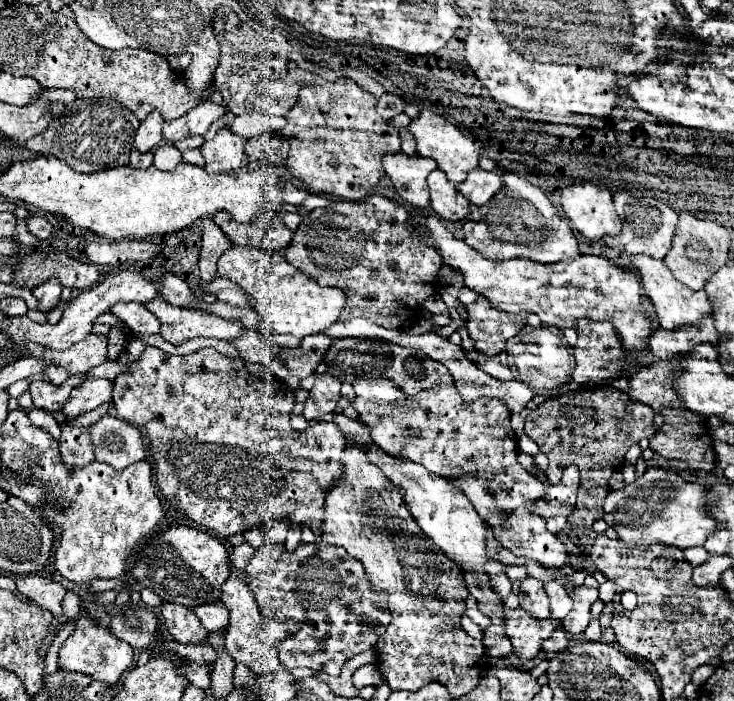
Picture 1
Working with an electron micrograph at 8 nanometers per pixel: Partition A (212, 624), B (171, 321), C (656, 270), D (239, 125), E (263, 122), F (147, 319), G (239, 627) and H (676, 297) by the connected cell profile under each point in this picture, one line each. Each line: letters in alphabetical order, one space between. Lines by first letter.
A
B
C H
D E
F
G

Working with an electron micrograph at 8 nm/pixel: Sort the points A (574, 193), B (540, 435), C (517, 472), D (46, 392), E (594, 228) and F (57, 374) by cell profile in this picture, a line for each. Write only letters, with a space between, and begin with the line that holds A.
A E
B
C
D
F

